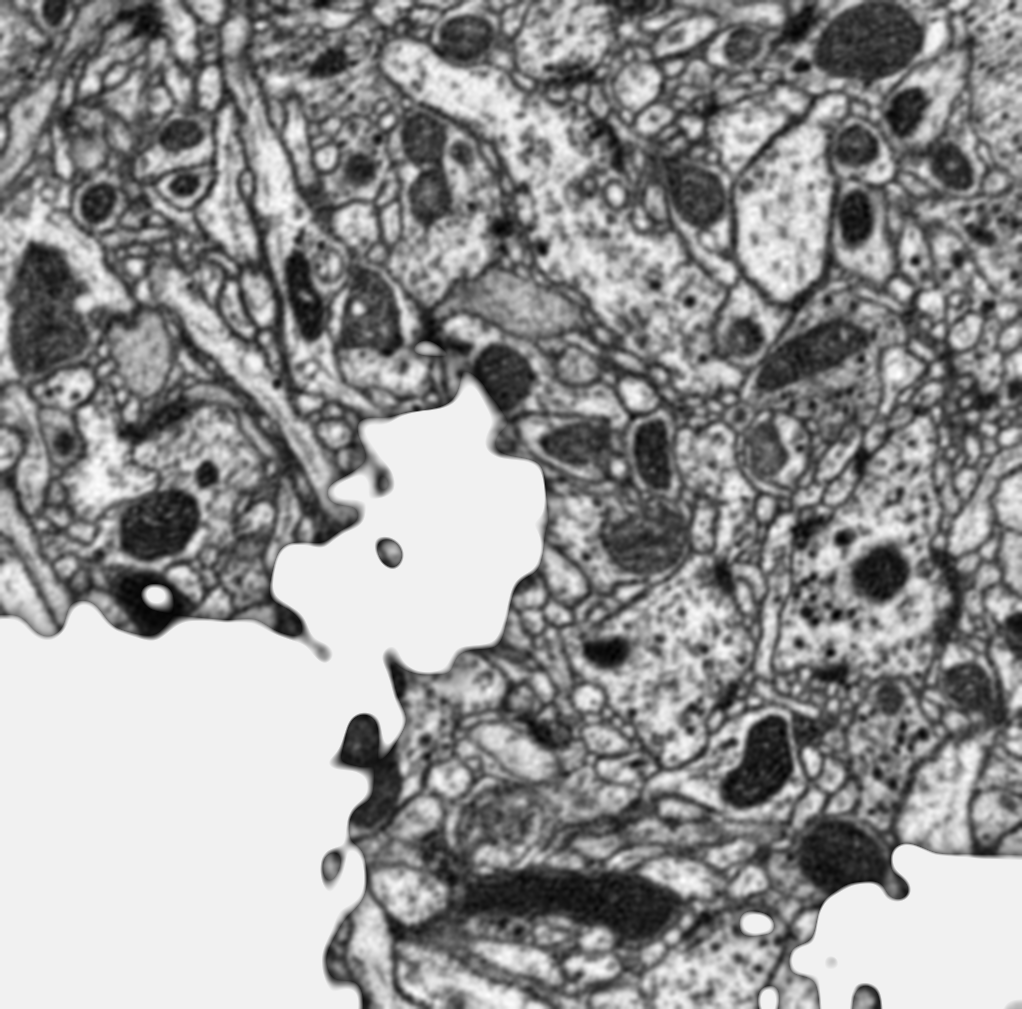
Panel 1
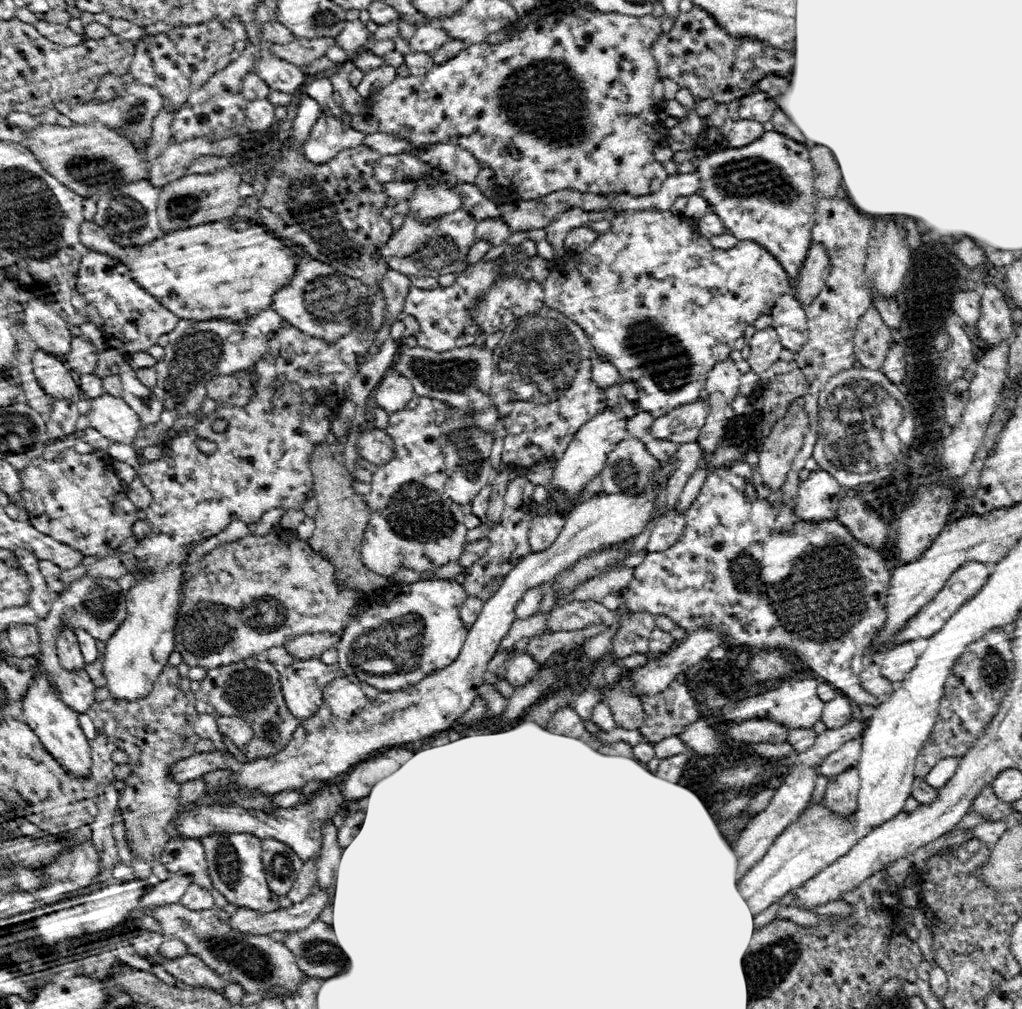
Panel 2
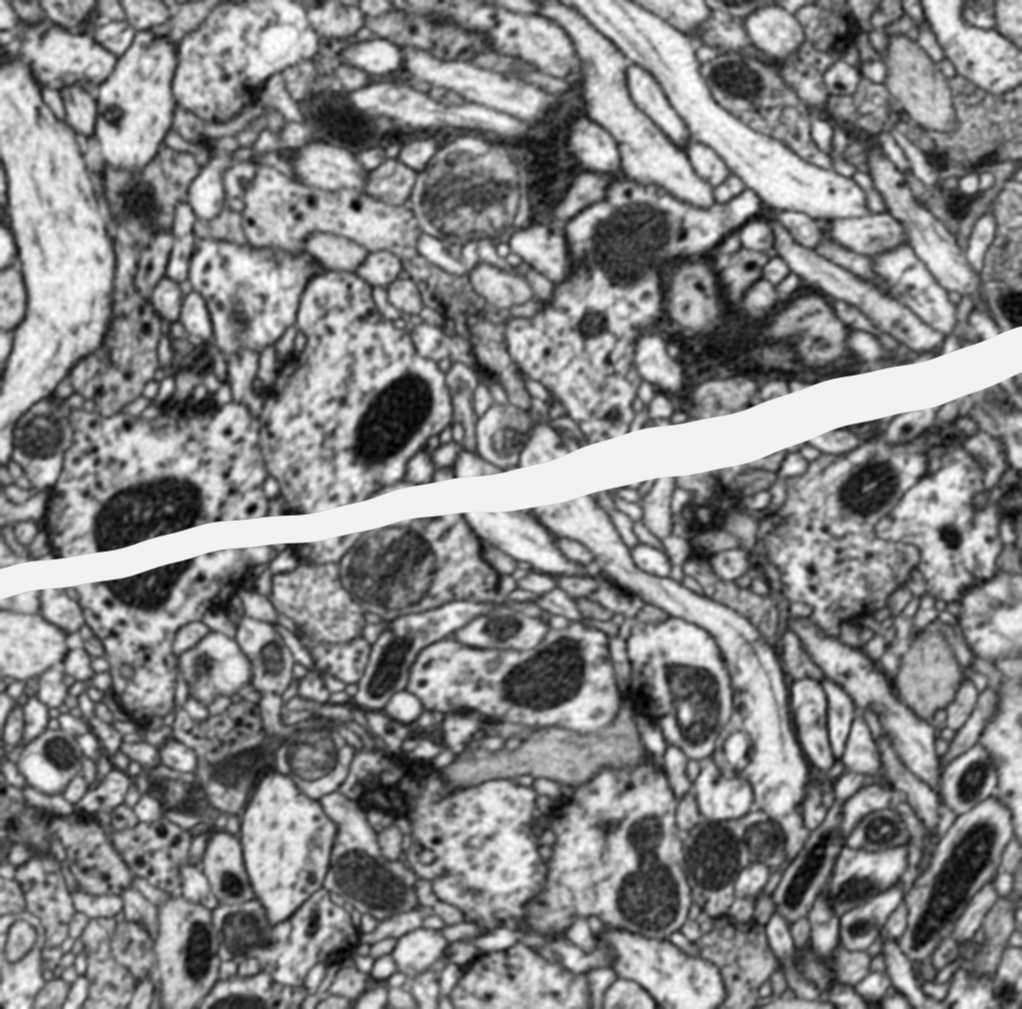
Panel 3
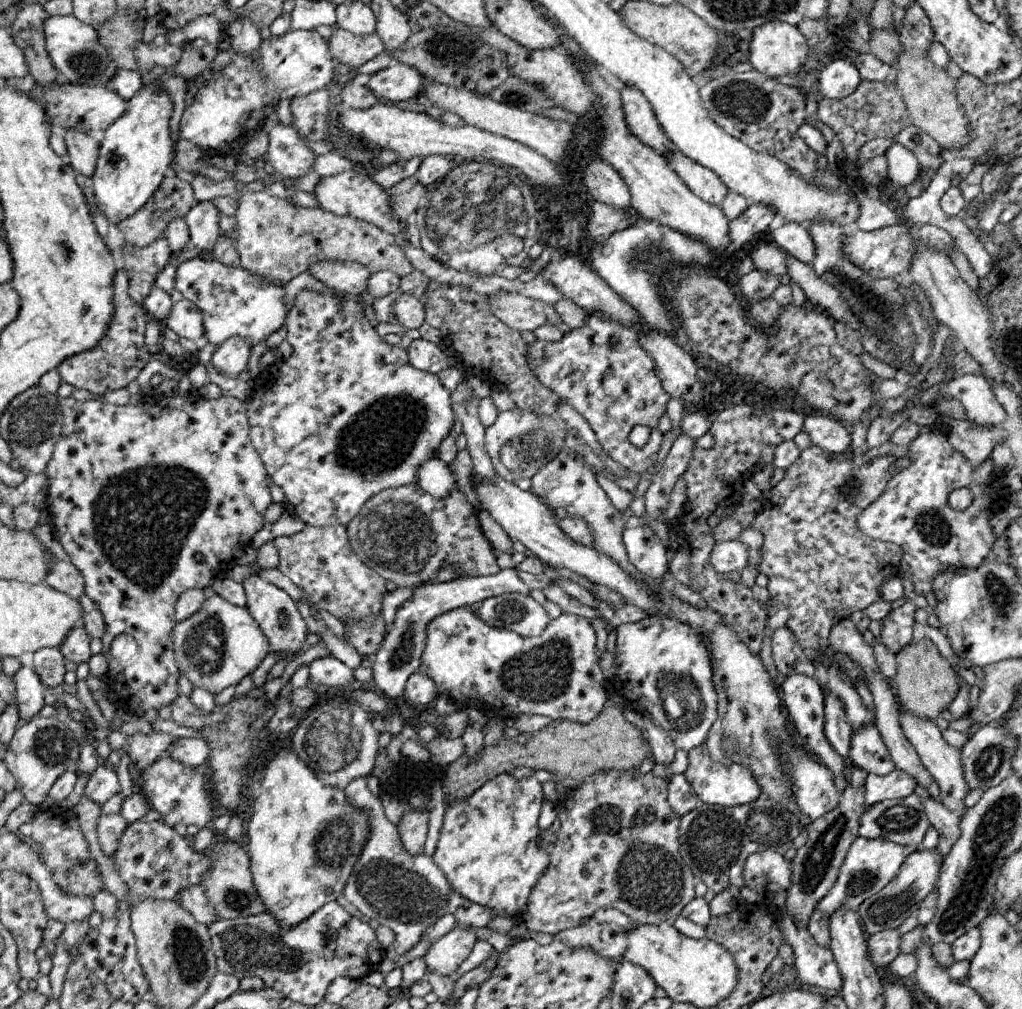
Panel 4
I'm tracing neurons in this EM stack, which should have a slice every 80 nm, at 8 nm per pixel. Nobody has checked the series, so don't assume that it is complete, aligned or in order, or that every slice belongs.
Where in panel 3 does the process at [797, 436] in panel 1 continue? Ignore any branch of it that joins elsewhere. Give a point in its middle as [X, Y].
[272, 662]

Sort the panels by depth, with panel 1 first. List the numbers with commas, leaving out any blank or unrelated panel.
1, 2, 3, 4

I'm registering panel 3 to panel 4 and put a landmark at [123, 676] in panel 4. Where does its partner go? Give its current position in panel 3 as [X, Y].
[126, 695]

